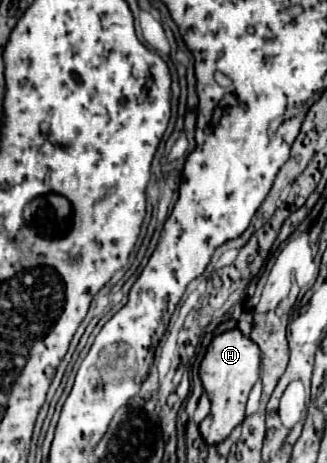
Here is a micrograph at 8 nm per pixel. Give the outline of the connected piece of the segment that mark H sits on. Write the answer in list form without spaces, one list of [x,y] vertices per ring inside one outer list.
[[[239,329],[215,337],[213,343],[209,345],[207,355],[199,369],[199,377],[211,401],[209,415],[199,423],[199,433],[207,445],[217,445],[225,441],[229,433],[243,423],[247,397],[259,379],[259,353],[261,353],[259,347],[251,339],[243,337]]]

